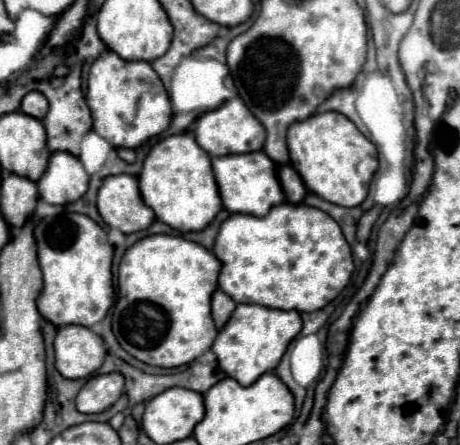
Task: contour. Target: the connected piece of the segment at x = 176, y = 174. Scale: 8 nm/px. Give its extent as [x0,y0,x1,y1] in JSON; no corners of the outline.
[138,131,222,231]

